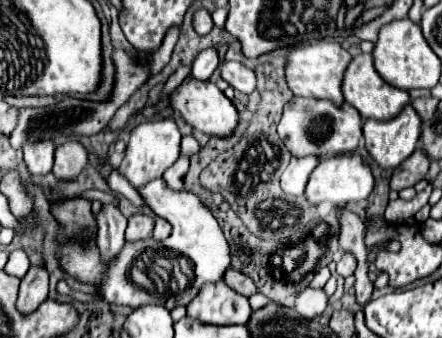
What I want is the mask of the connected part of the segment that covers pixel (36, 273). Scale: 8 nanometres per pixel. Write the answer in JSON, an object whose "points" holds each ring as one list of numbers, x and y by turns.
{"points":[[31,266,29,272,21,280,21,286,19,286,17,310,23,316,29,316,31,312,35,312,47,300,47,286,49,286,47,270]]}

